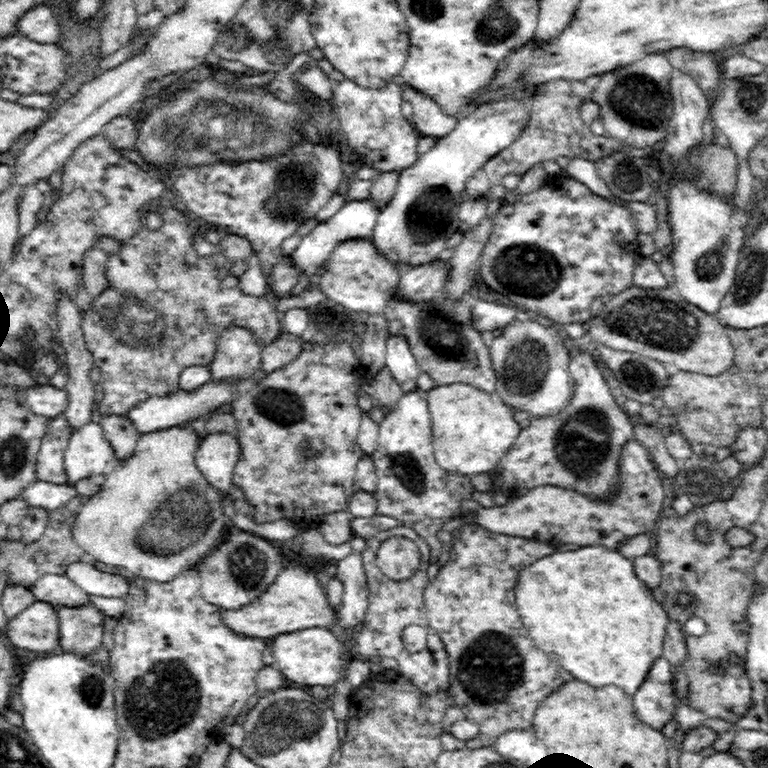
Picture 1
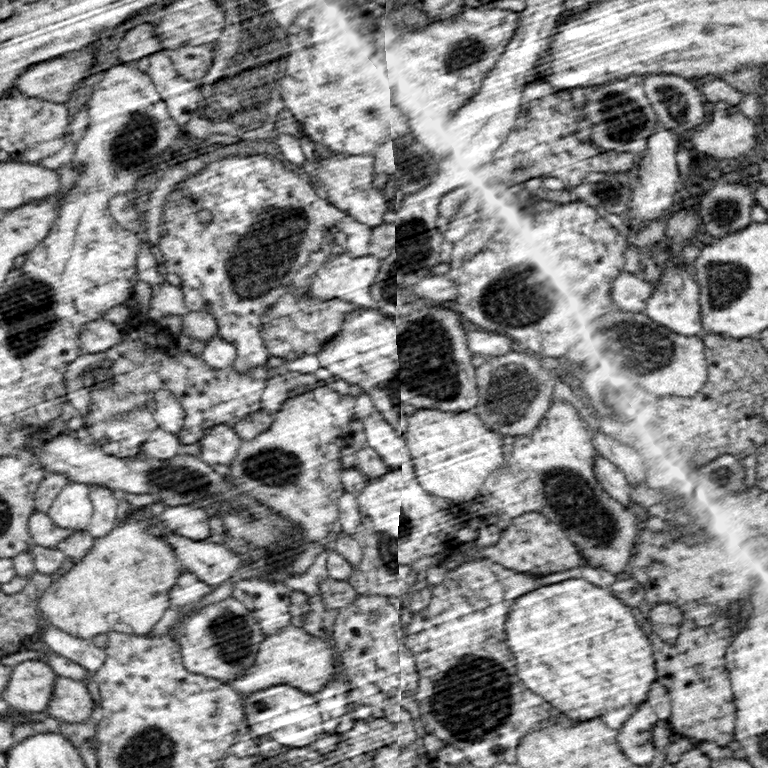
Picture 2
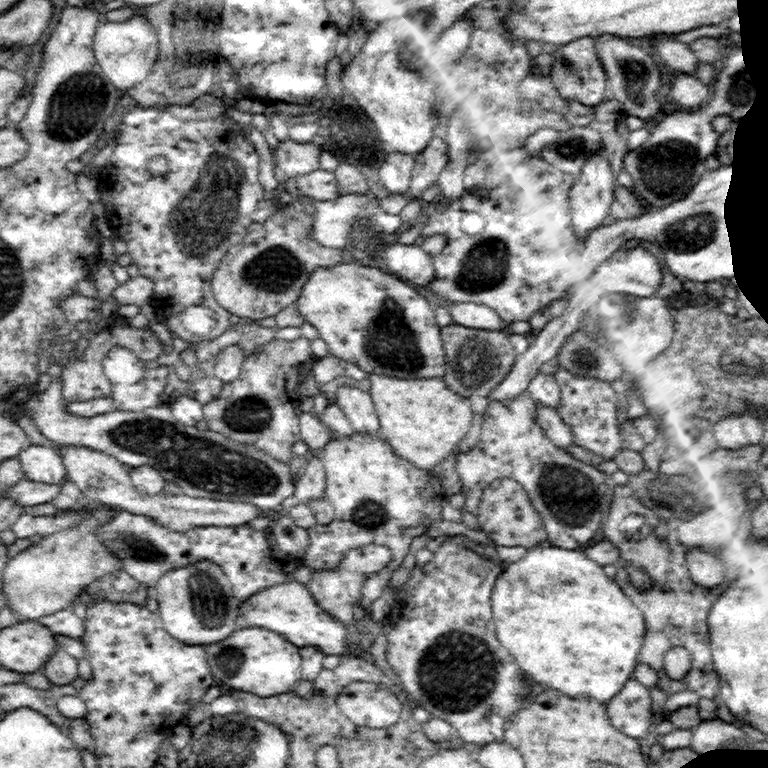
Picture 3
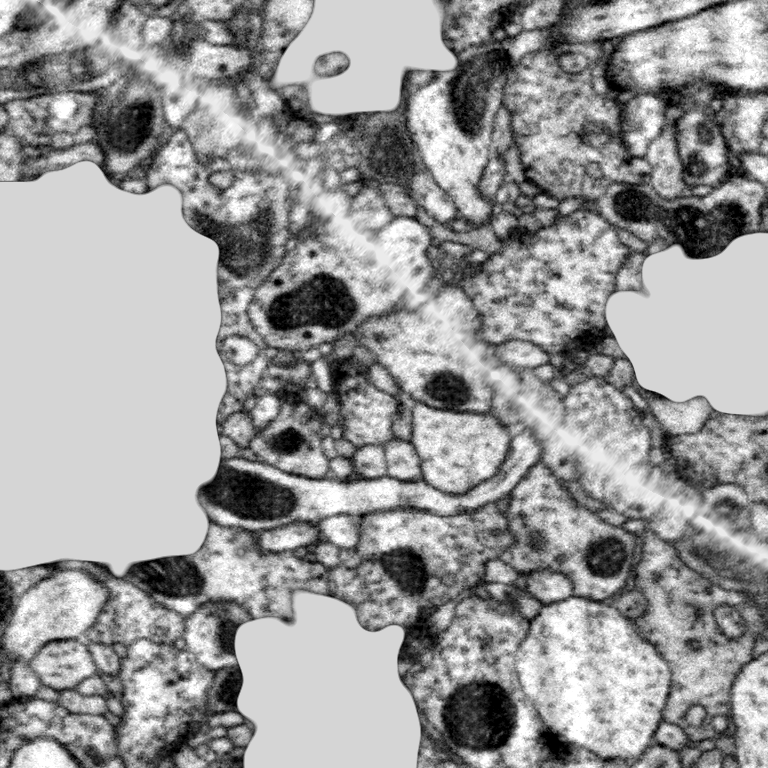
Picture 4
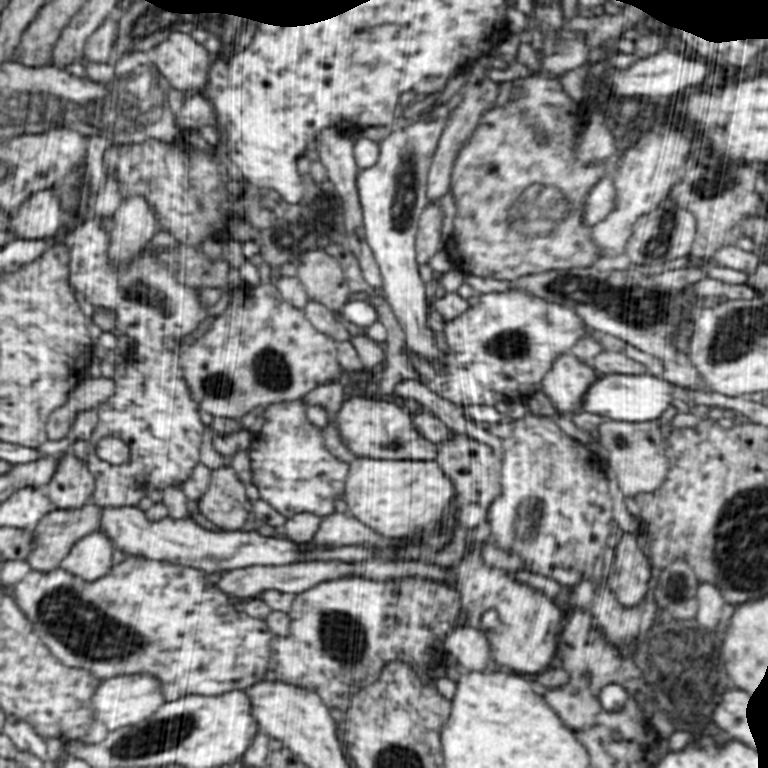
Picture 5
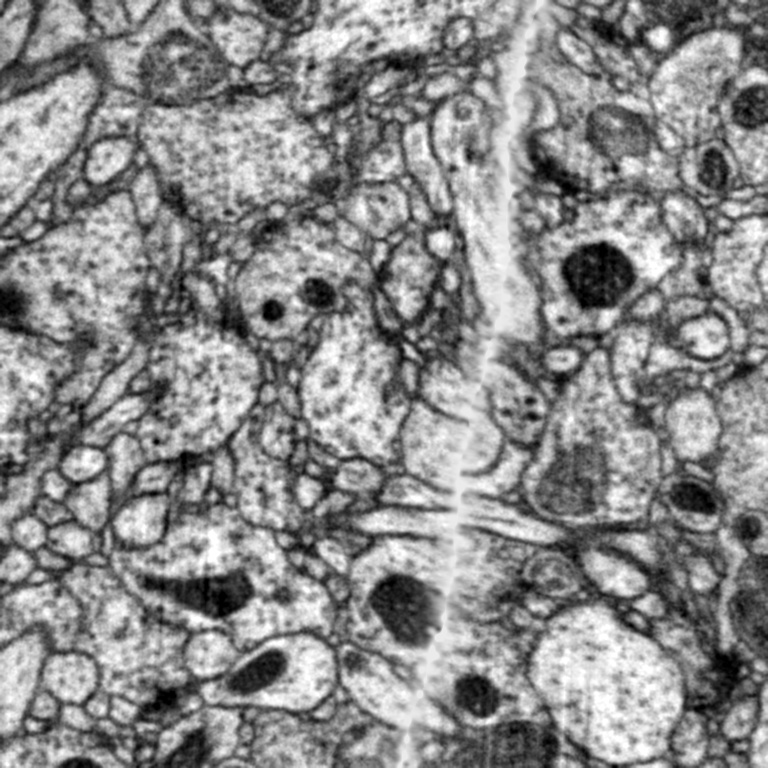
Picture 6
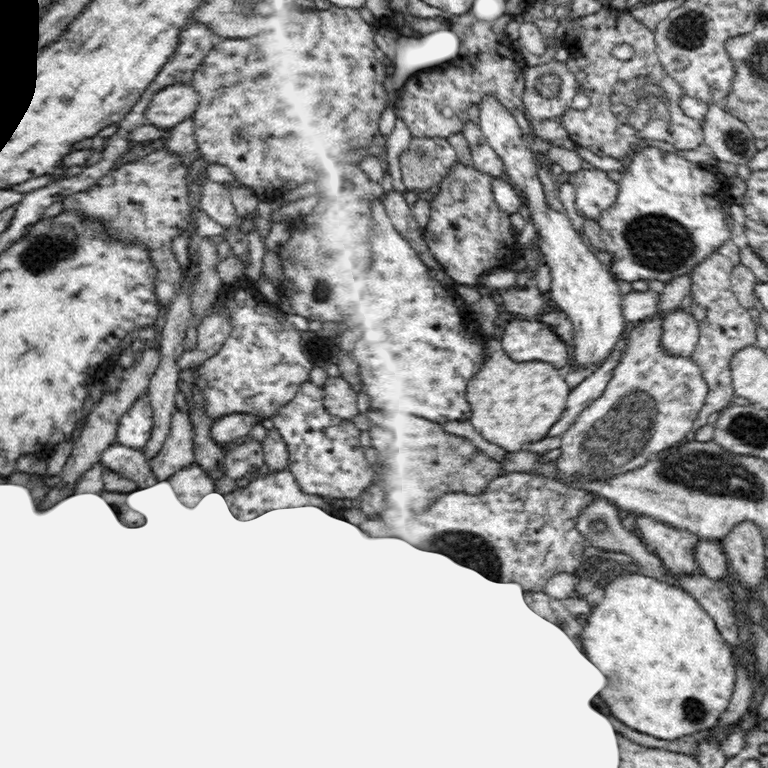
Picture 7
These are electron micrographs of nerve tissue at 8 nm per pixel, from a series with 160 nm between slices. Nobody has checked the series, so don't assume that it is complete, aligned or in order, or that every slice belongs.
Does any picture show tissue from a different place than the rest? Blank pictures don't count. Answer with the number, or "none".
none

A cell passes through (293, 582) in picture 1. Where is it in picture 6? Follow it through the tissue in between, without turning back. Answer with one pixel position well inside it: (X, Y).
(369, 679)

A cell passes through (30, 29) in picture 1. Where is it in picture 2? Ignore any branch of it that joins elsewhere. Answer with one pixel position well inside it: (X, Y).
(52, 81)

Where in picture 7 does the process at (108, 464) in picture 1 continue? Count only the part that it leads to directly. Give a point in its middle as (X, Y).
(135, 429)

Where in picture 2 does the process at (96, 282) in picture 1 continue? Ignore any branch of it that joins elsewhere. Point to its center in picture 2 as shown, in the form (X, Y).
(97, 338)

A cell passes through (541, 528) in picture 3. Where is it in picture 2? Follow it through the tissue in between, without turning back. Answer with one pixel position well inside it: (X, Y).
(532, 544)

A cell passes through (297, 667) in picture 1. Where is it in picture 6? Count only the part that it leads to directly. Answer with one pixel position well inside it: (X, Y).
(293, 672)

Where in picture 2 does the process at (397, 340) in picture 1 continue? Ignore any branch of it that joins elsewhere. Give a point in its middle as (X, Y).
(387, 442)

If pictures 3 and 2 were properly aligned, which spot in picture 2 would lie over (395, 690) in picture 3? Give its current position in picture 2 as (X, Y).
(413, 713)

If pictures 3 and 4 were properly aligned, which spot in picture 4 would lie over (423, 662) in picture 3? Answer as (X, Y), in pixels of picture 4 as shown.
(444, 702)

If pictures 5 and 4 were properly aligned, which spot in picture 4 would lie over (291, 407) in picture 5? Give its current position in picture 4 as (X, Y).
(354, 337)

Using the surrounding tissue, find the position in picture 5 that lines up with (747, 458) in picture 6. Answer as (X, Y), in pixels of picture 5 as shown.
(692, 507)

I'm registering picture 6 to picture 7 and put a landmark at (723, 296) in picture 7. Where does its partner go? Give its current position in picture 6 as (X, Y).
(667, 343)

